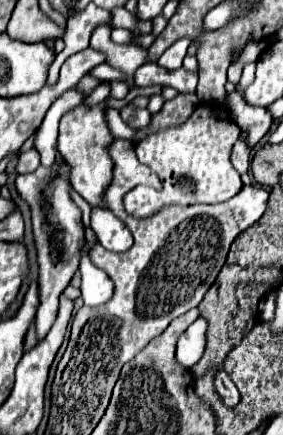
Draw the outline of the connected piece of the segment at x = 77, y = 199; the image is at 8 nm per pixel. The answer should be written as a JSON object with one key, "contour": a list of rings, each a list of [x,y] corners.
{"contour":[[[70,185],[70,195],[74,203],[81,209],[82,223],[85,227],[90,226],[91,208],[88,203]]]}

